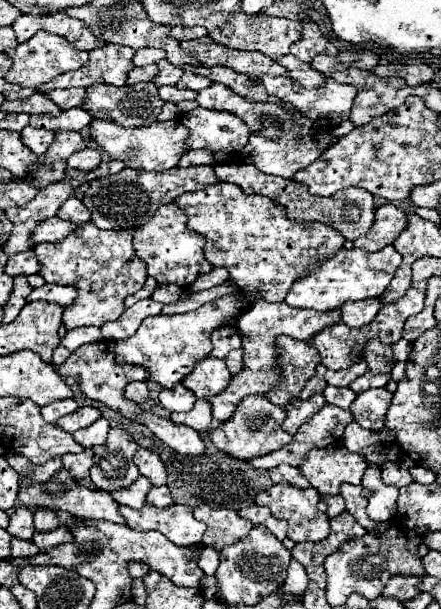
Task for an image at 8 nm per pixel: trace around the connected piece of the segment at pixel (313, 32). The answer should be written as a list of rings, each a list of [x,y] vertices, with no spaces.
[[[303,20],[301,38],[297,40],[297,44],[291,44],[291,54],[303,62],[311,62],[317,54],[337,56],[339,50],[325,38],[325,34],[319,30],[317,22]]]

